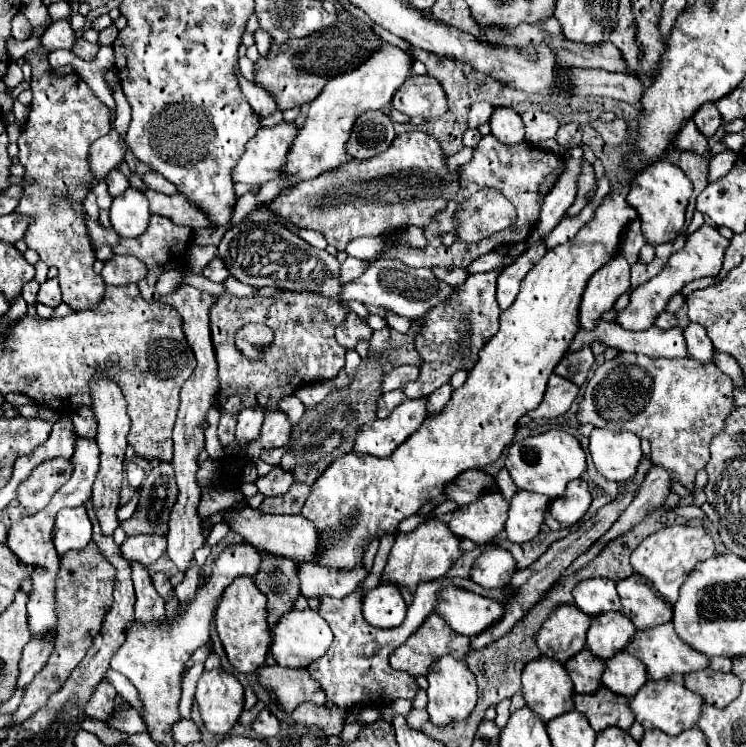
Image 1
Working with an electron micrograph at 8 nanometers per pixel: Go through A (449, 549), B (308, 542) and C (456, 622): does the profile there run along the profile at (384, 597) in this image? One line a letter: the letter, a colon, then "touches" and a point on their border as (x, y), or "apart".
A: touches (393, 583)
B: apart
C: apart

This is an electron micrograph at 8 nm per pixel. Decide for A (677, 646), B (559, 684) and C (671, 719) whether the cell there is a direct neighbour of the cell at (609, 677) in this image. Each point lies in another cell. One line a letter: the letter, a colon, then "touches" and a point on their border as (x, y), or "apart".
A: touches (640, 660)
B: apart
C: touches (640, 688)

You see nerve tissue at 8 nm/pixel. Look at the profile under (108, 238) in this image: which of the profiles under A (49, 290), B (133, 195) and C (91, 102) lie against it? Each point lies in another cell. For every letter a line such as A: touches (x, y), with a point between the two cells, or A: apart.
A: apart
B: touches (115, 232)
C: touches (87, 230)

